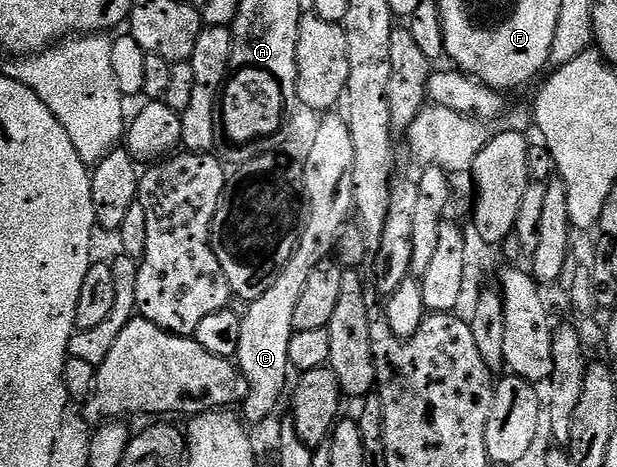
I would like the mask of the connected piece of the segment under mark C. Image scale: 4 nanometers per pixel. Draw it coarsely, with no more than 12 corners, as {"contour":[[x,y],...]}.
{"contour":[[345,116],[300,169],[304,224],[276,283],[241,314],[236,364],[255,423],[286,393],[292,314],[354,213]]}

